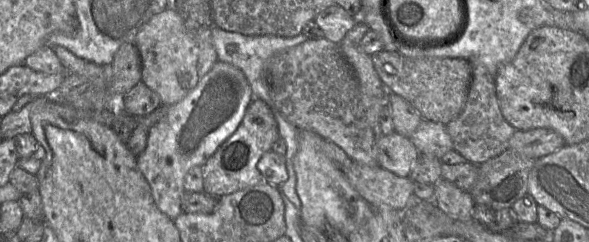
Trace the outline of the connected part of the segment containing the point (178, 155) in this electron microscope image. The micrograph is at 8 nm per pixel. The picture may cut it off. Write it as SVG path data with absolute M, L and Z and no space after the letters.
M219 60L187 96L166 106L165 116L149 128L146 148L137 163L152 189L156 206L172 220L184 212L181 198L186 191L186 173L194 166L202 166L234 134L253 99L244 73Z

